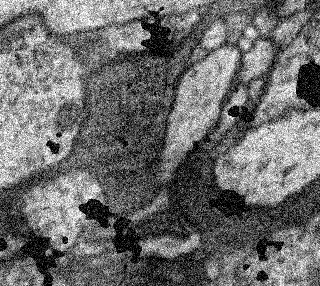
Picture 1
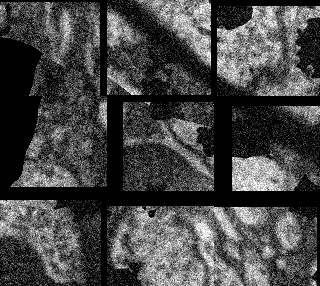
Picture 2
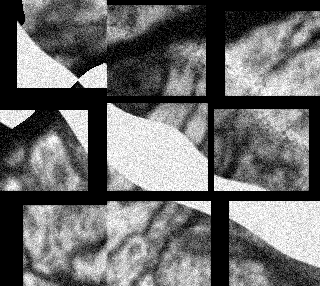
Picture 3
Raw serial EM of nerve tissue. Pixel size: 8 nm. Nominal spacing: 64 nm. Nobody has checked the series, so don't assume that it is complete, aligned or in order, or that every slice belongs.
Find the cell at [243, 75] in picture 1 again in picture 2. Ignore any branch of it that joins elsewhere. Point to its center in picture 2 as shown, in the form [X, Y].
[256, 276]

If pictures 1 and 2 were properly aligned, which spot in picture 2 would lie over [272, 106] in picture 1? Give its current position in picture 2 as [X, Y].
[211, 255]

